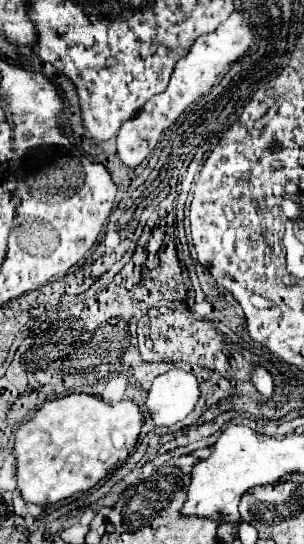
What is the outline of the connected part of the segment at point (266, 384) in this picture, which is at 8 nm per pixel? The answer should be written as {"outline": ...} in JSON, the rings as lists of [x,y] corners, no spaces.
{"outline":[[[255,367],[251,373],[251,383],[255,385],[255,389],[265,395],[271,397],[273,395],[273,377],[265,367]]]}

